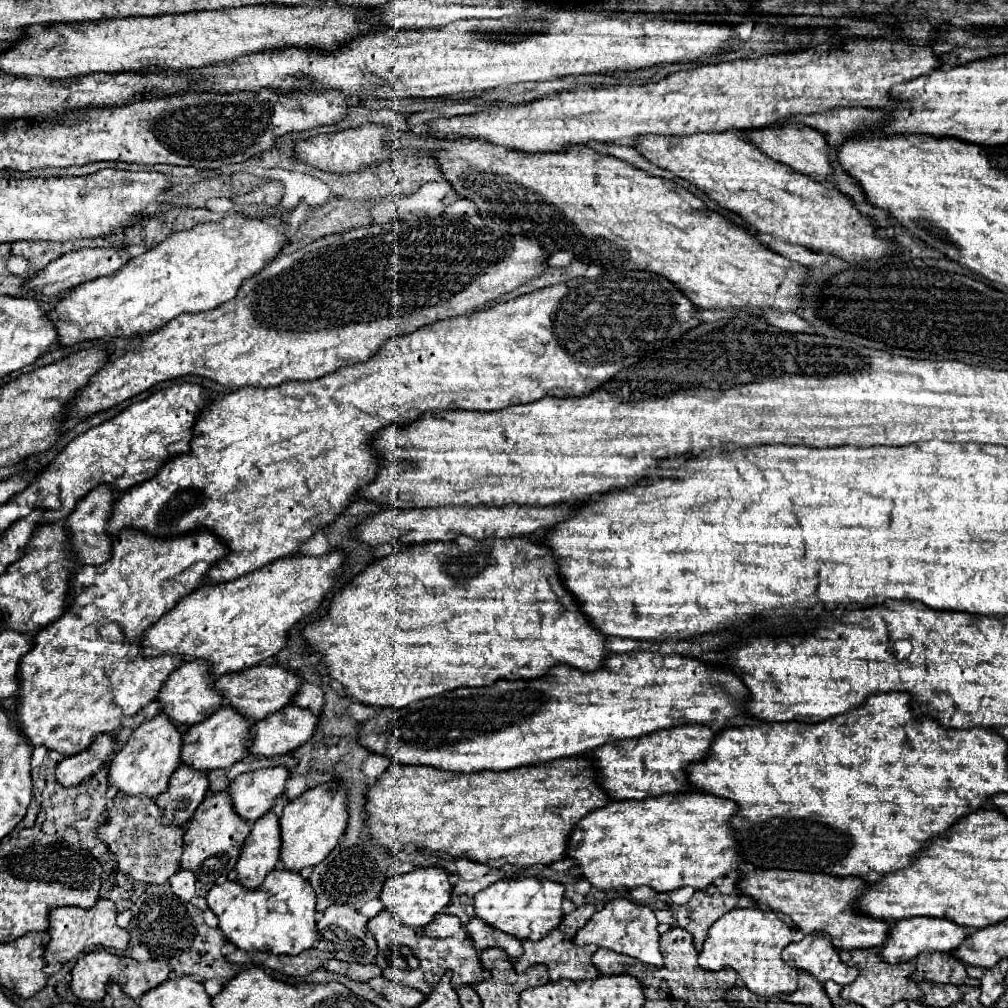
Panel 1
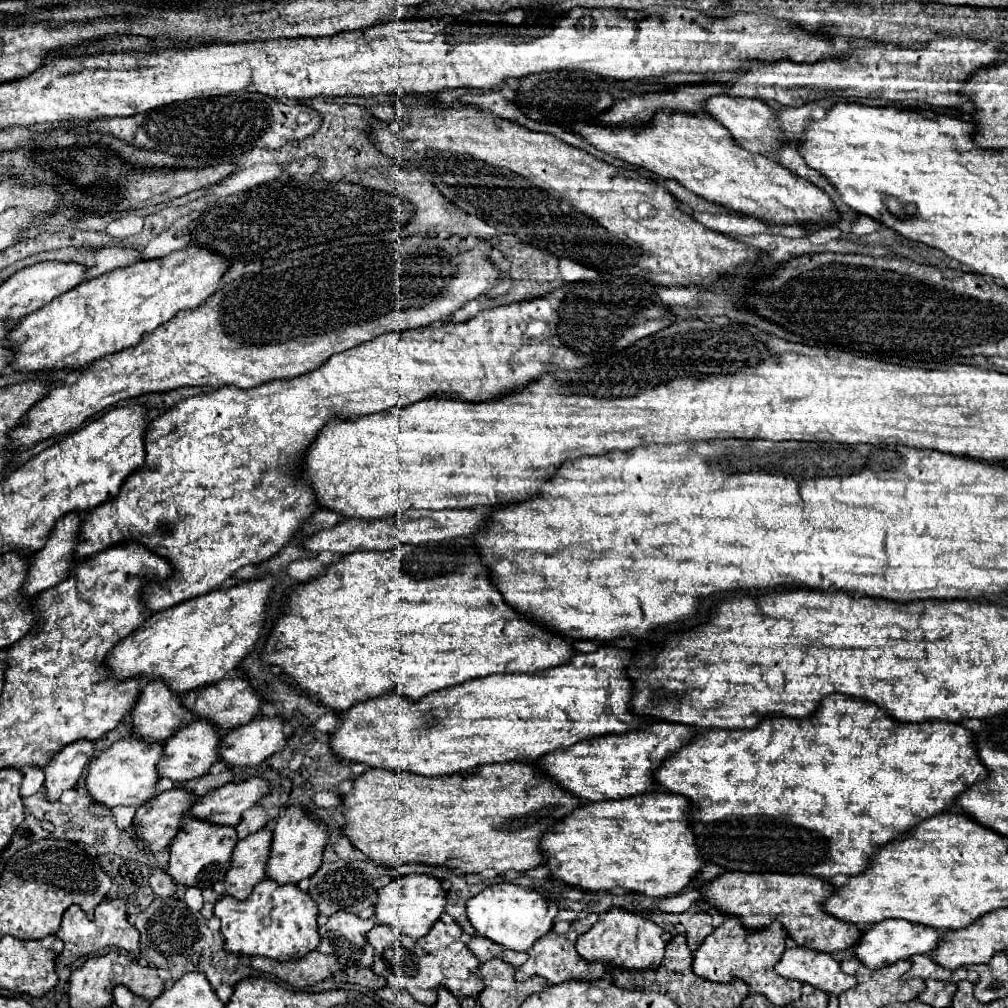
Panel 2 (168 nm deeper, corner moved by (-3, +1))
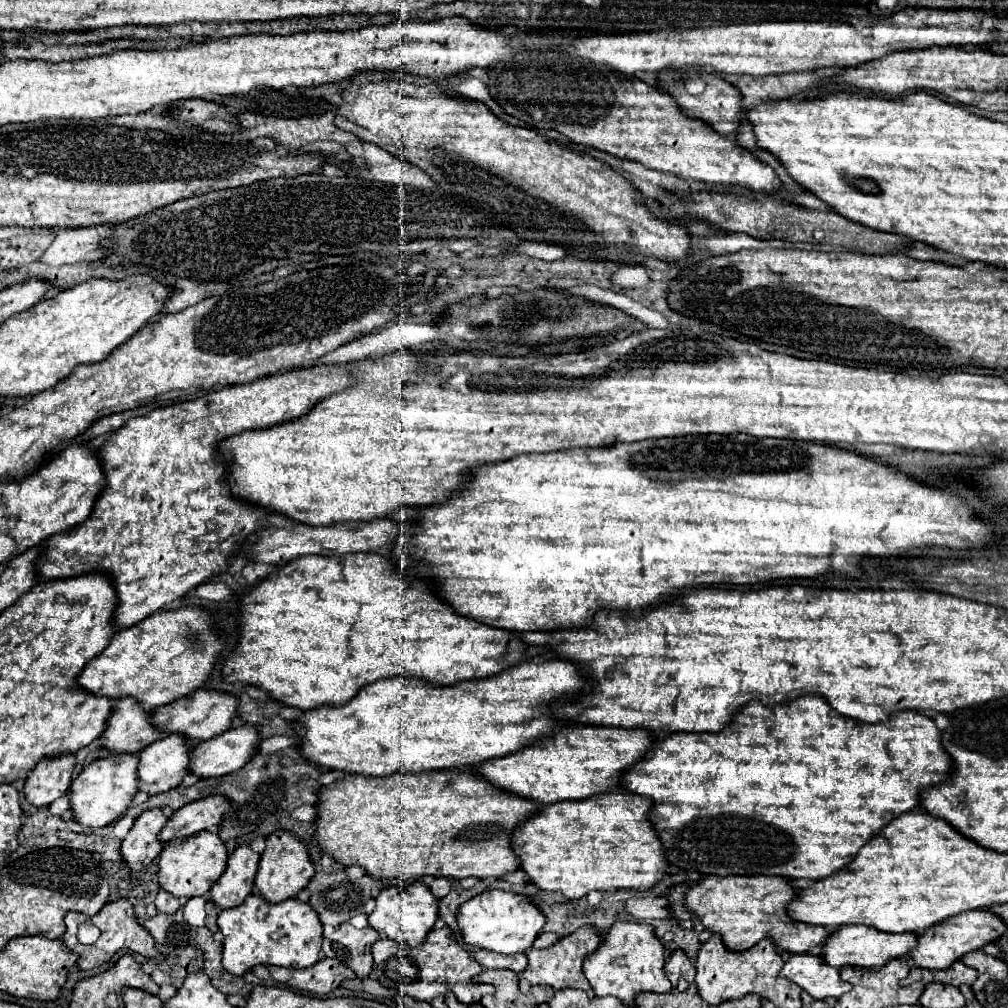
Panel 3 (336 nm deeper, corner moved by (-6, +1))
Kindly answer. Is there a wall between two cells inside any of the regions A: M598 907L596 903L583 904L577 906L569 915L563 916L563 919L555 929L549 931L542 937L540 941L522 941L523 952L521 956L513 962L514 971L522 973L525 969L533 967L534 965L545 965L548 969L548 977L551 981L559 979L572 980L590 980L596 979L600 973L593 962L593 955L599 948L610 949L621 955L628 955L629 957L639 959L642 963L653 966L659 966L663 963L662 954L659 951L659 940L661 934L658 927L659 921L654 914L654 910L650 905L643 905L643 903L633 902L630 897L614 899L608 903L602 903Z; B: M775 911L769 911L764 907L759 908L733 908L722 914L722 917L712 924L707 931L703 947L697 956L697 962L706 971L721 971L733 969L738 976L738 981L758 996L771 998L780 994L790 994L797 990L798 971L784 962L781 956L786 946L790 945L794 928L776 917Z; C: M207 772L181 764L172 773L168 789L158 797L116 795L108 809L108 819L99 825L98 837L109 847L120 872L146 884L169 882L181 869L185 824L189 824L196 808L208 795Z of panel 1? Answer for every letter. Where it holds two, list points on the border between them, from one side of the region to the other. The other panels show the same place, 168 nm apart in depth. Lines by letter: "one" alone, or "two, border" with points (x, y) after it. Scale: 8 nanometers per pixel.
A: two, border (598, 907), (575, 933), (574, 941), (579, 945), (590, 943), (596, 944), (599, 947)
B: one
C: two, border (155, 798), (155, 804), (162, 812), (162, 822), (183, 827)

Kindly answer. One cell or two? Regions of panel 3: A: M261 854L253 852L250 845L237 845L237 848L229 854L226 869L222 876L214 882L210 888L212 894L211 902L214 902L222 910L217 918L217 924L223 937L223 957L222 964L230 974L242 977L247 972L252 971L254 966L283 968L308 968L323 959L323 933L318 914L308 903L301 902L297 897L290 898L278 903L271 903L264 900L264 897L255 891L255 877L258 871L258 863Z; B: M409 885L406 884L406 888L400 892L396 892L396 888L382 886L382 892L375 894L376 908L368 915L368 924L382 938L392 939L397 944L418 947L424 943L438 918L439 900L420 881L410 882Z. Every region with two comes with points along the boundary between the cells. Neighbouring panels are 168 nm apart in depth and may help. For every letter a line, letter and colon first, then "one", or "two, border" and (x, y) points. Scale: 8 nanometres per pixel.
A: two, border (254, 892), (250, 893), (238, 906), (223, 909)
B: one

